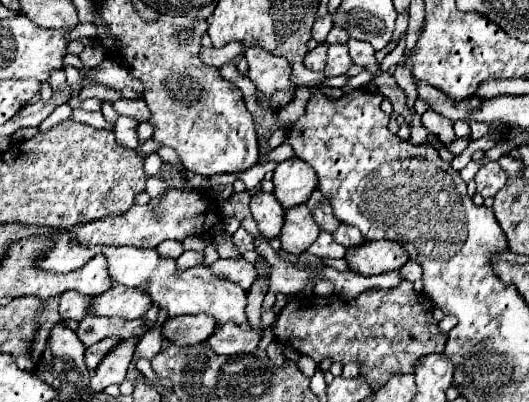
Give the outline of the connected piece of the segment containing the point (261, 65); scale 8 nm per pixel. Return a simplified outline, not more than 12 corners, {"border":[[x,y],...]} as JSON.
{"border":[[263,48],[245,52],[249,78],[269,100],[275,92],[297,92],[291,64]]}

